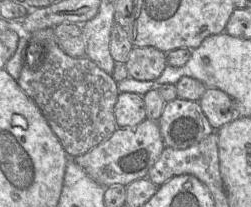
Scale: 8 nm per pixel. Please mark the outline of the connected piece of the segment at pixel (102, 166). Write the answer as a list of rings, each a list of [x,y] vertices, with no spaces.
[[[146,118],[138,125],[117,128],[108,139],[85,154],[74,157],[74,160],[89,177],[104,187],[115,184],[127,186],[135,180],[147,177],[164,148],[158,121]]]

